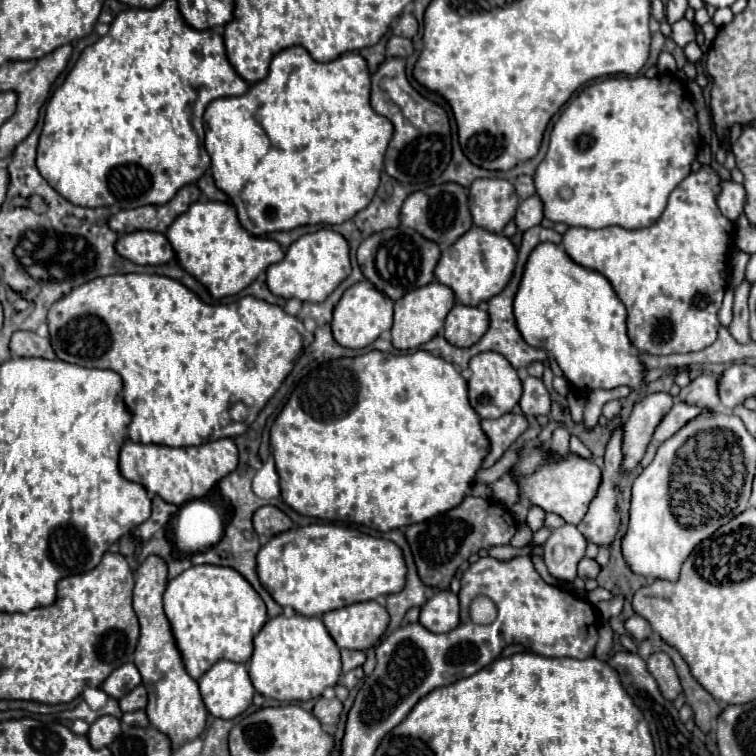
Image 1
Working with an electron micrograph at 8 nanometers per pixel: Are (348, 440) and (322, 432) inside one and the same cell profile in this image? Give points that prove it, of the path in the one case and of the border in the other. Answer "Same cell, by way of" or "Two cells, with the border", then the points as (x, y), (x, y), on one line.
Same cell, by way of (334, 443)

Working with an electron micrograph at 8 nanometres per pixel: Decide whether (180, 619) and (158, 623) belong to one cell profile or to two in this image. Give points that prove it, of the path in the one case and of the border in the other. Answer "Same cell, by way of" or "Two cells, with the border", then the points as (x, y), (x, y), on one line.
Two cells, with the border (169, 580), (163, 595), (163, 607), (172, 625), (172, 632), (174, 633), (176, 644), (182, 653), (186, 670), (194, 680), (198, 681)

